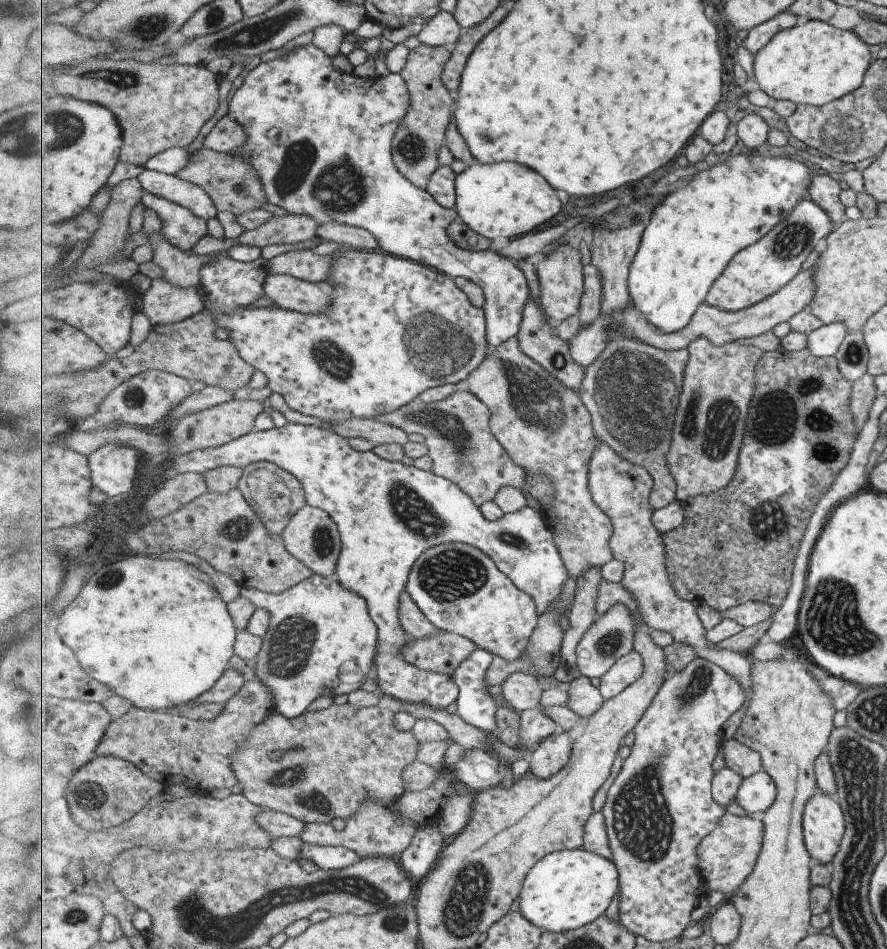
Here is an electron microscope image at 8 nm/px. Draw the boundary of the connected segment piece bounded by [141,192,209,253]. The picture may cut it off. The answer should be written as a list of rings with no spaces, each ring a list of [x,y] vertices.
[[[149,192],[144,193],[141,202],[159,217],[162,225],[159,232],[166,240],[186,253],[192,253],[199,240],[209,232],[206,220],[182,204]]]

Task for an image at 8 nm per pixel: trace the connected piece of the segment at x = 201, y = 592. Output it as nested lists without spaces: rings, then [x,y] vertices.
[[[128,553],[125,560],[119,560],[115,564],[105,564],[100,568],[93,568],[91,576],[85,586],[80,588],[80,594],[74,602],[61,615],[60,624],[56,632],[65,642],[65,645],[74,651],[82,667],[99,682],[105,683],[115,691],[117,695],[124,699],[129,699],[136,708],[151,709],[152,711],[163,710],[163,708],[175,707],[183,702],[198,699],[204,692],[213,688],[218,680],[223,676],[225,670],[229,669],[231,658],[236,655],[238,629],[233,624],[233,618],[227,610],[228,603],[221,598],[217,588],[213,585],[210,576],[187,562],[181,560],[161,560],[151,555],[134,555]]]

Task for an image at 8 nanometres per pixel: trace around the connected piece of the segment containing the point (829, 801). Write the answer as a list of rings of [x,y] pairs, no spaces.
[[[815,788],[815,793],[806,804],[805,813],[802,816],[802,834],[813,862],[829,865],[837,855],[842,843],[841,836],[845,836],[846,822],[845,814],[841,814],[842,811],[833,796],[827,796],[821,789]]]

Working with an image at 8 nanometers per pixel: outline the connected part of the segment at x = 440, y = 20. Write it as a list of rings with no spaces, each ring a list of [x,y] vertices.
[[[439,10],[424,21],[424,27],[416,38],[421,45],[452,48],[462,39],[461,28],[454,14]]]

